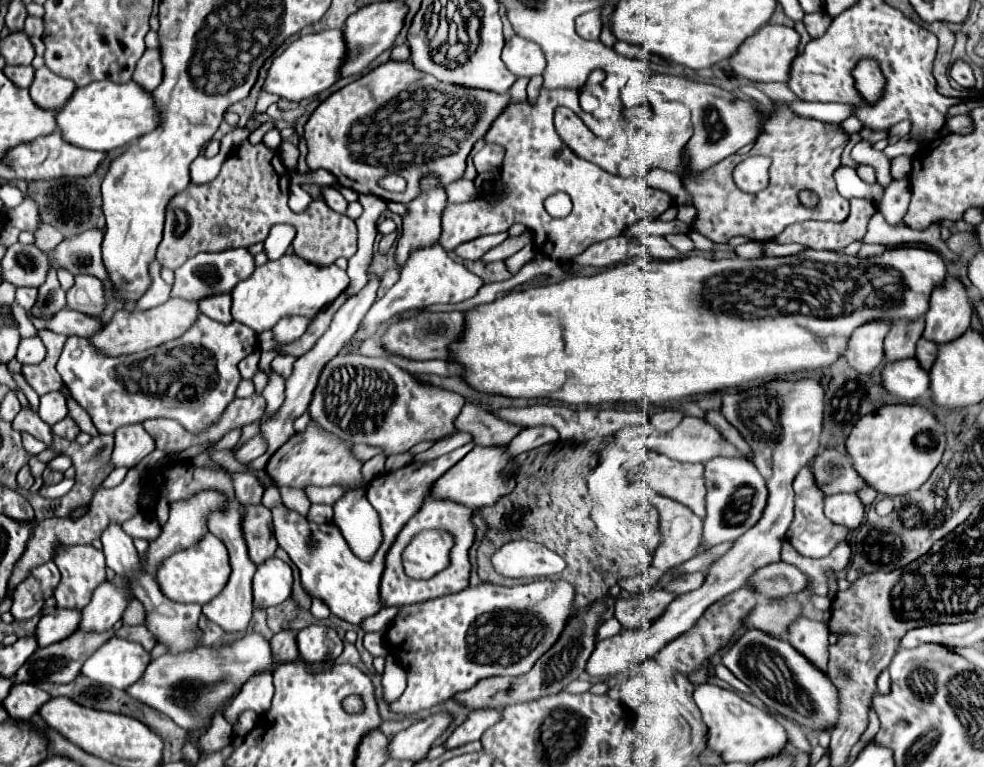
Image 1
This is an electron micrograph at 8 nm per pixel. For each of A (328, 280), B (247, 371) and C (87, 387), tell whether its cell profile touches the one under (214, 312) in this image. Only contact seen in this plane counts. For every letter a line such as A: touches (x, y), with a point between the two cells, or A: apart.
A: touches (231, 306)
B: apart
C: touches (215, 320)

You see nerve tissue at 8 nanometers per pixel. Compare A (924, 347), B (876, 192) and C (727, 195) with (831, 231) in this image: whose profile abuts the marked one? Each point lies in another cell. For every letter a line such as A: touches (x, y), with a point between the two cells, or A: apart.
A: apart
B: touches (865, 199)
C: touches (815, 220)

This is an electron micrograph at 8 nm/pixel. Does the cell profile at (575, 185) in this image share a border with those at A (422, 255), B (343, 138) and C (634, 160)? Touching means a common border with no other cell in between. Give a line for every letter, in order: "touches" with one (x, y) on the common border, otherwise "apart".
A: touches (443, 246)
B: touches (495, 118)
C: touches (580, 156)

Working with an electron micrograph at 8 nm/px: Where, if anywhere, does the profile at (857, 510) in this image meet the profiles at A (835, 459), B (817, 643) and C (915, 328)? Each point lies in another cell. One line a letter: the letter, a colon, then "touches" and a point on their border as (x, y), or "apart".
A: touches (841, 492)
B: apart
C: apart

